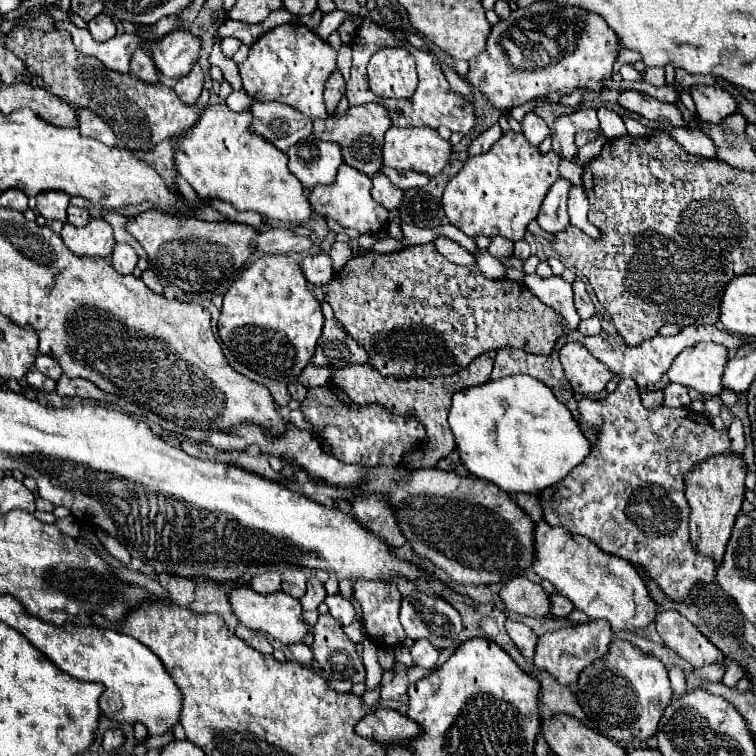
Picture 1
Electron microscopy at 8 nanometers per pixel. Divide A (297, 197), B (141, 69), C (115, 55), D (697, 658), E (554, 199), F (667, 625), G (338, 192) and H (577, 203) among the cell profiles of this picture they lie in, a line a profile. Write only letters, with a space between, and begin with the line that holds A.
A
B
C
D F
E
G
H

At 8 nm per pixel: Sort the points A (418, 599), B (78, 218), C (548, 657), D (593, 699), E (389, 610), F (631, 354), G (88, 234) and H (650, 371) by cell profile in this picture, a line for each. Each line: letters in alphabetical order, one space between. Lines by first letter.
A
B
C
D
E
F H
G

